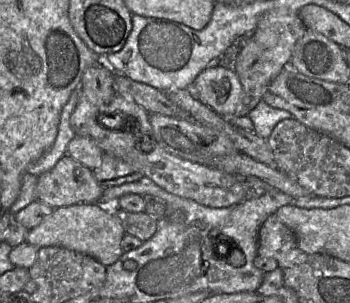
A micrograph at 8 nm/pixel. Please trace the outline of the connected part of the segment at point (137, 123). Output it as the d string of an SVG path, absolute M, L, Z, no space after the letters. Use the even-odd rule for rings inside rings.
M85 94L80 95L70 116L70 125L76 136L92 139L104 155L122 159L171 194L211 208L236 206L248 198L246 187L236 175L167 152L154 136L149 112L120 94L110 101L91 101ZM105 111L113 112L114 121L100 124L99 116Z

